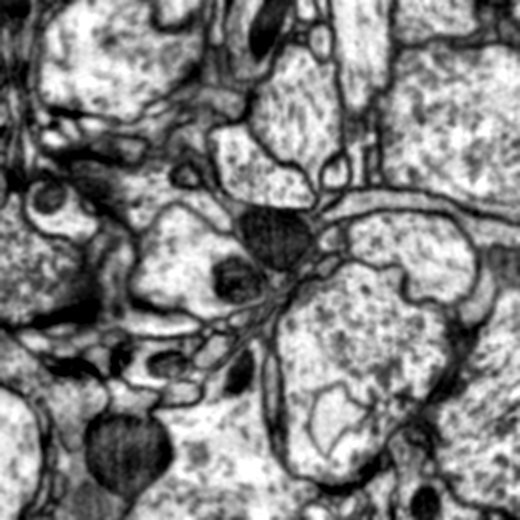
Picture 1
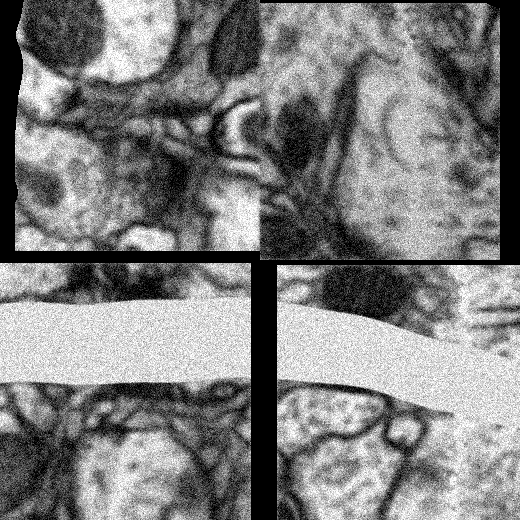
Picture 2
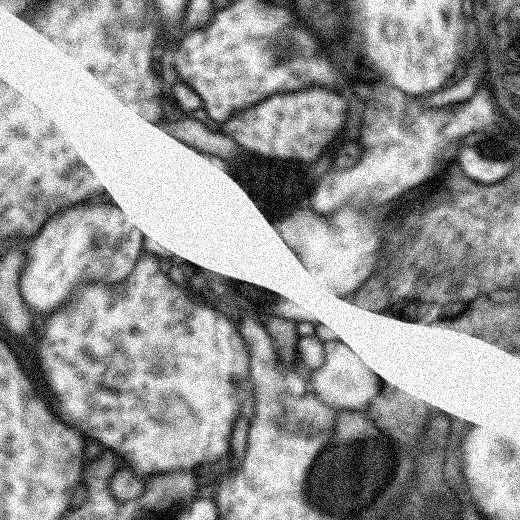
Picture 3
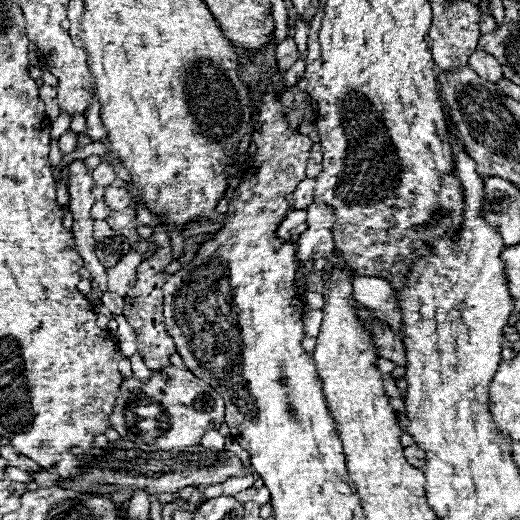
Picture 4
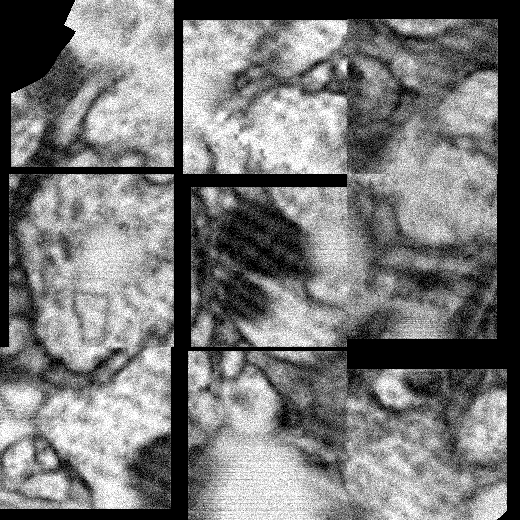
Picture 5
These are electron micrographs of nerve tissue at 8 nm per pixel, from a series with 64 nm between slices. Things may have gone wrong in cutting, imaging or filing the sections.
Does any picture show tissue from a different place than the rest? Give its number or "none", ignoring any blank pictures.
4

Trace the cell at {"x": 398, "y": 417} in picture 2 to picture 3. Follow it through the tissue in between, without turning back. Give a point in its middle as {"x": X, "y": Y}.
{"x": 189, "y": 101}

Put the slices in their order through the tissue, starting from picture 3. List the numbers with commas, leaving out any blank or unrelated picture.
3, 5, 1, 2

